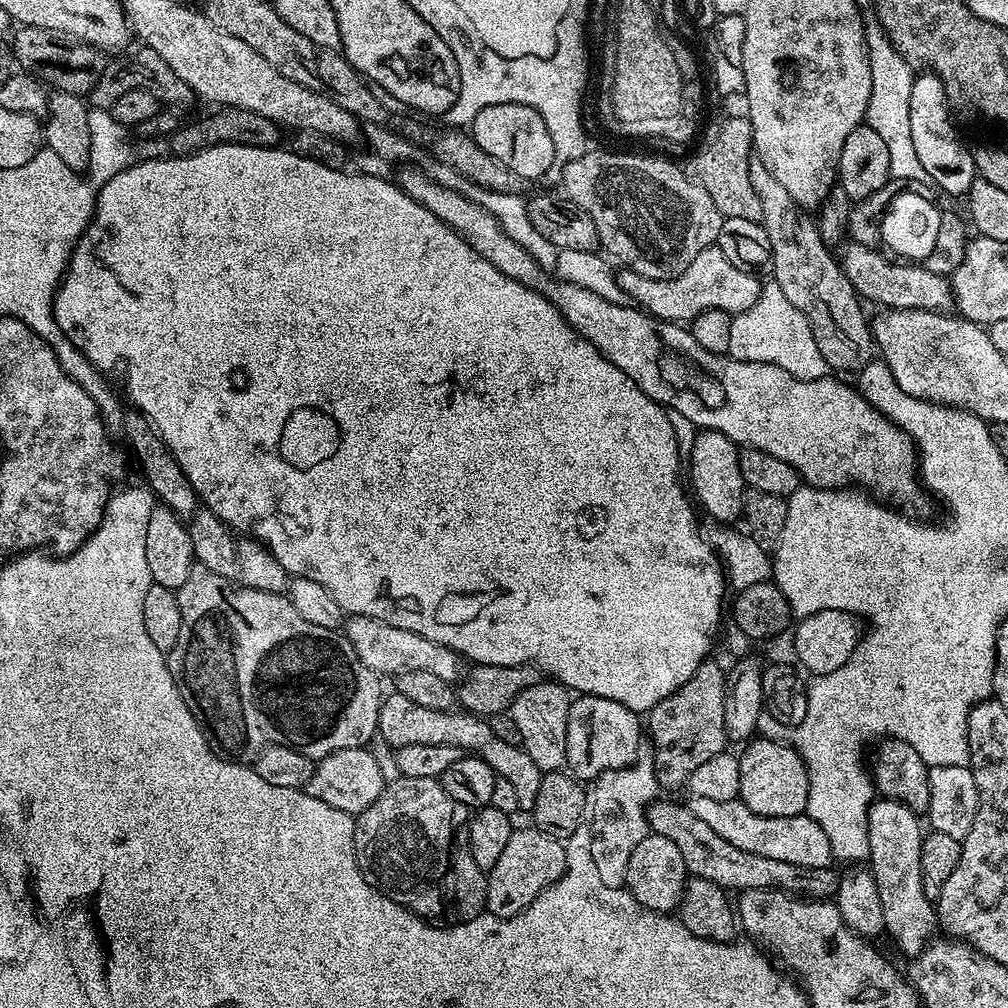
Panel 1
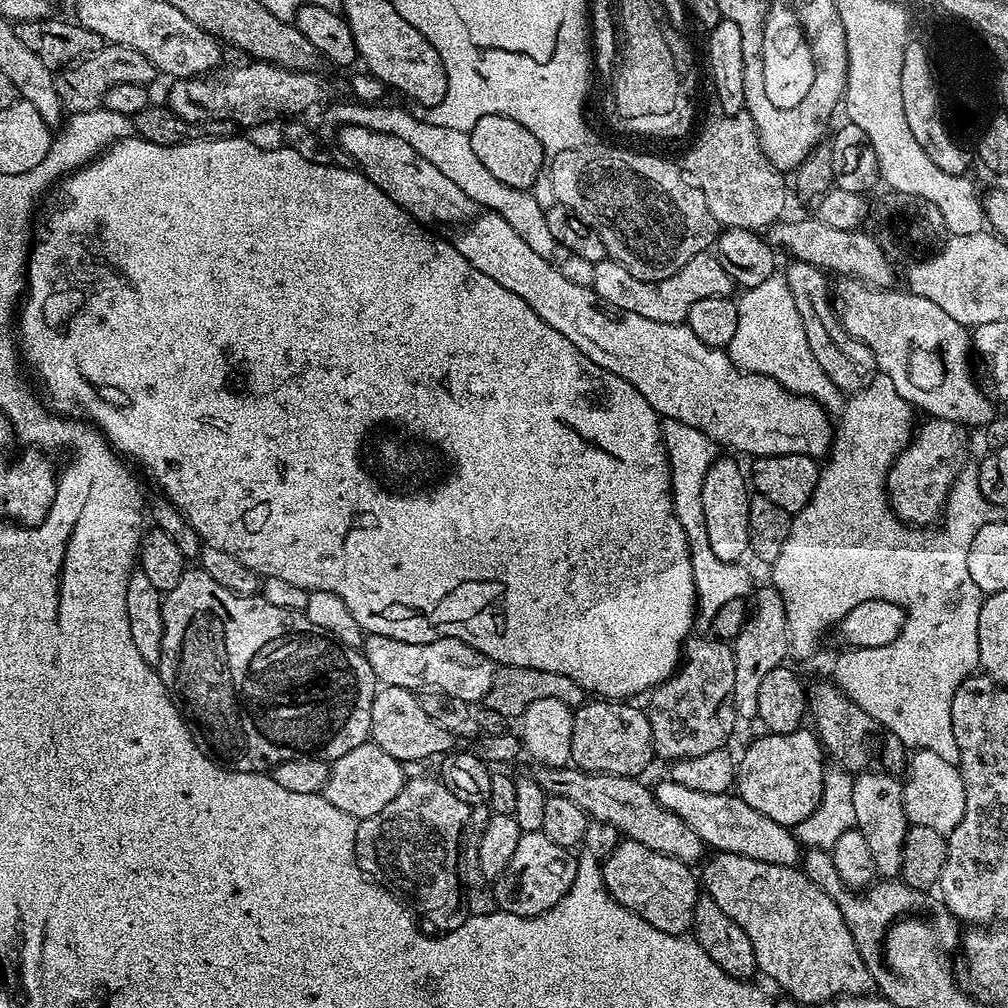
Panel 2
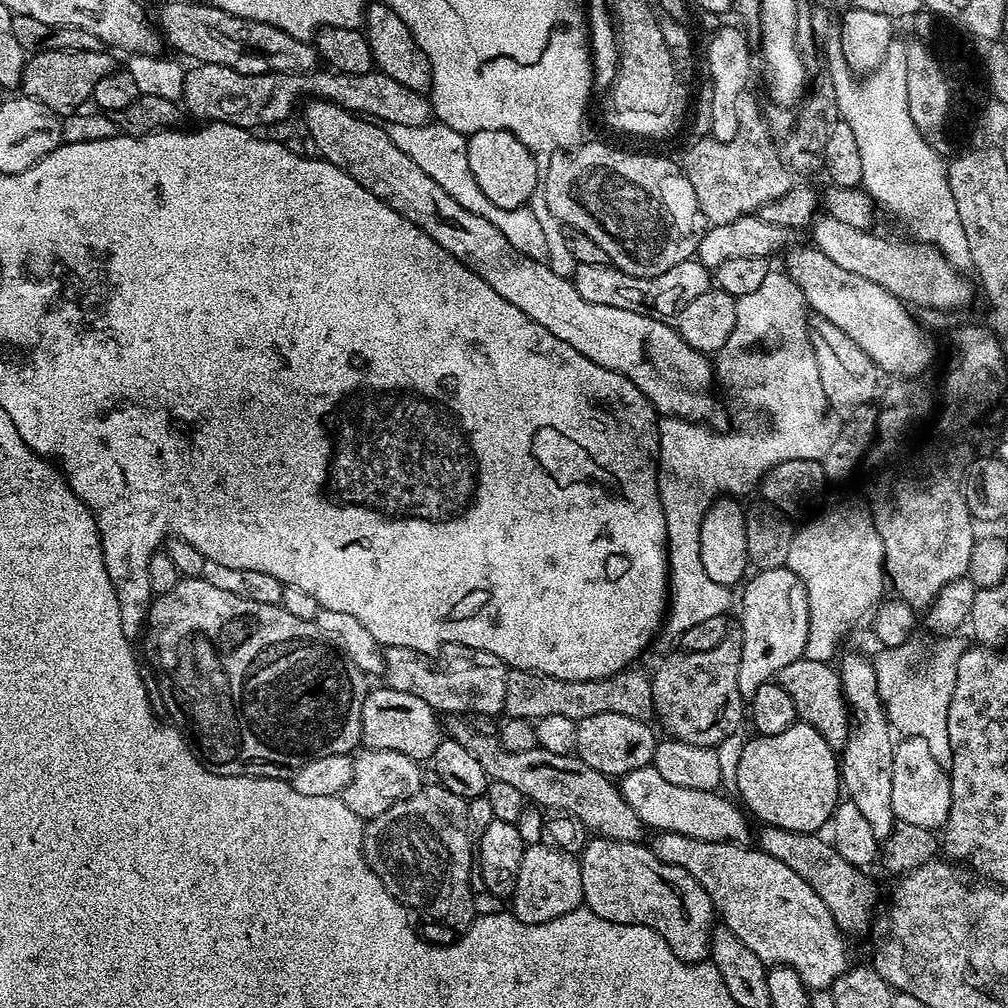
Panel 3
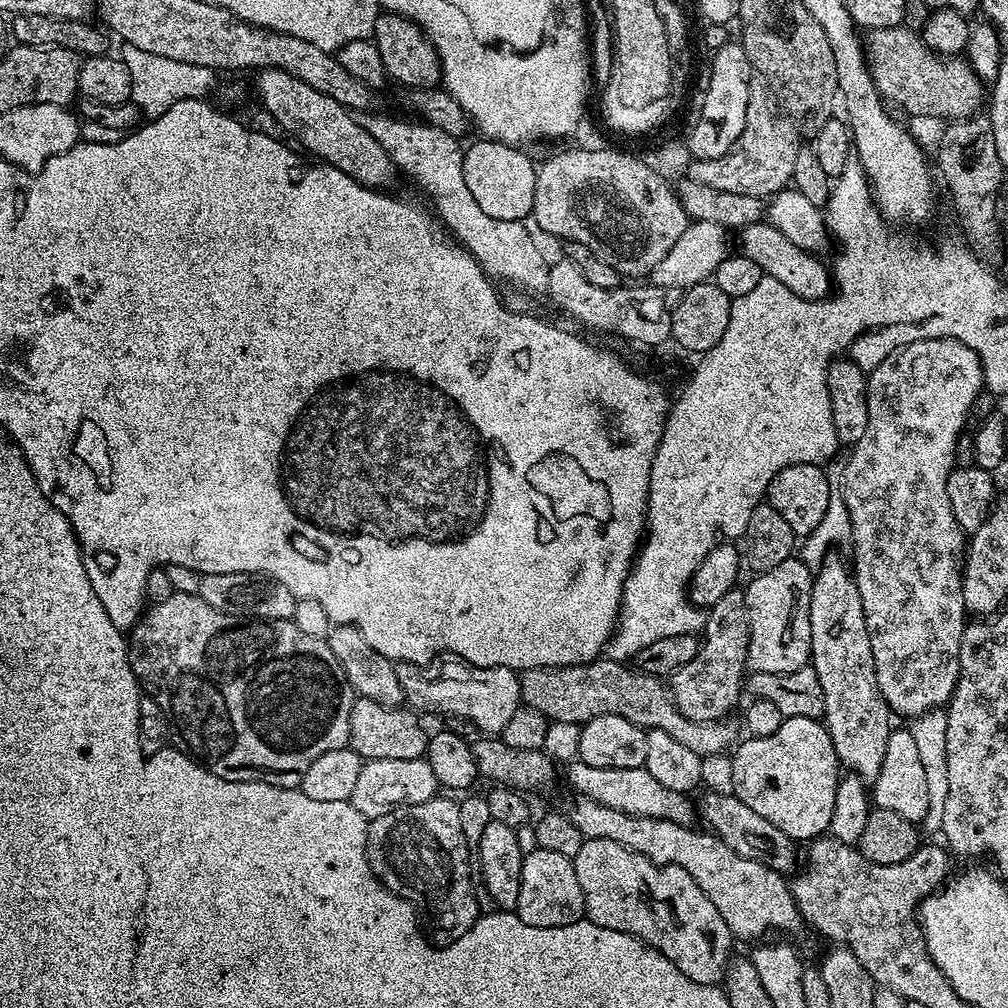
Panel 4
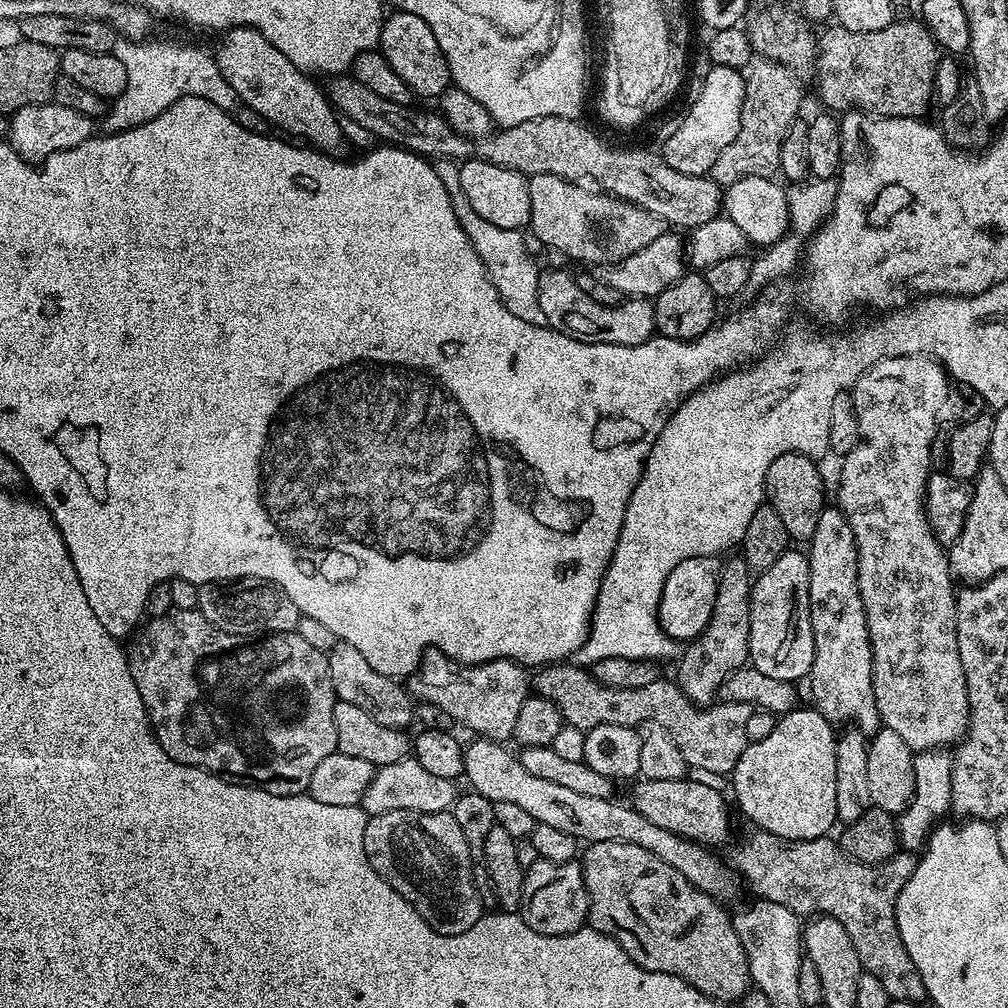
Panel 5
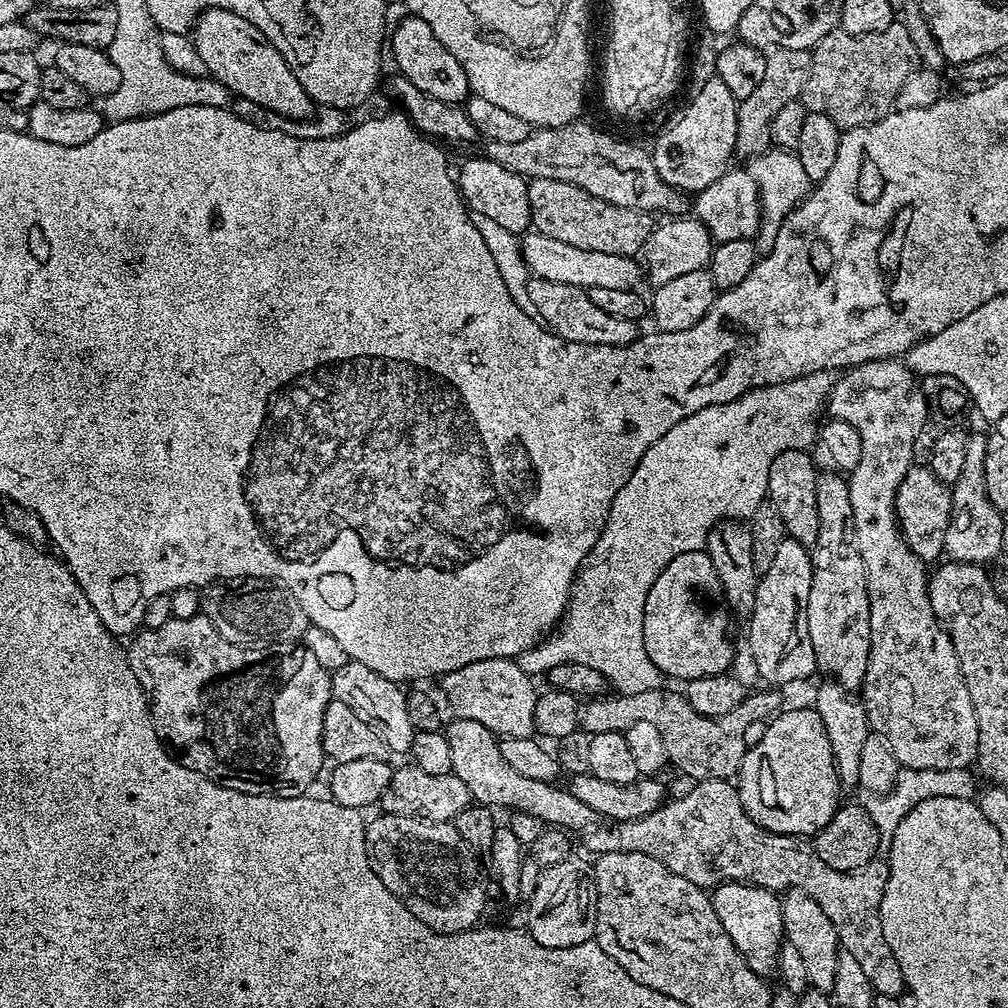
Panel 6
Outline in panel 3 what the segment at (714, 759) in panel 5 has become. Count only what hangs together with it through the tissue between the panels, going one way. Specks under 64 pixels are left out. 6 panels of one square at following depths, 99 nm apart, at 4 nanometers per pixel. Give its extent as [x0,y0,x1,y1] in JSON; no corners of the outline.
[503,666,653,722]

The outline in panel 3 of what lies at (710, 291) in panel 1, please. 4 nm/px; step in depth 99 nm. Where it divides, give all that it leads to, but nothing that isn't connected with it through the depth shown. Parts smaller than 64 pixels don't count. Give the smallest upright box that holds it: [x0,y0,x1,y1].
[571,258,714,318]

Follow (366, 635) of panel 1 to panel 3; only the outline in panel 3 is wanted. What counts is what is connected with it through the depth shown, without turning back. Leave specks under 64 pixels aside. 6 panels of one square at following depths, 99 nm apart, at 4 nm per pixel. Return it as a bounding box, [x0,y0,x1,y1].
[382,646,508,717]

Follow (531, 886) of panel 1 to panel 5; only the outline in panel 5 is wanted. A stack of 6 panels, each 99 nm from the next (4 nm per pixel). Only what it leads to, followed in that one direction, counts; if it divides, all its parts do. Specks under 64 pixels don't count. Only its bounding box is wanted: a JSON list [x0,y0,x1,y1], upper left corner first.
[518,859,588,936]

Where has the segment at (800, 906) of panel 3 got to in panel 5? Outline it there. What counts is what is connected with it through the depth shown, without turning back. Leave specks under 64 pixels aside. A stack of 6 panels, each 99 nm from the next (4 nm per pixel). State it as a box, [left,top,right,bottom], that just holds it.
[464,738,738,902]

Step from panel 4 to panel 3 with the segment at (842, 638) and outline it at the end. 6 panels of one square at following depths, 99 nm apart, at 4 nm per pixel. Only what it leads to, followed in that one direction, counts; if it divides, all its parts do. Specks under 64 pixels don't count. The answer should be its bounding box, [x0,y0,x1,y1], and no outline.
[838,652,898,842]

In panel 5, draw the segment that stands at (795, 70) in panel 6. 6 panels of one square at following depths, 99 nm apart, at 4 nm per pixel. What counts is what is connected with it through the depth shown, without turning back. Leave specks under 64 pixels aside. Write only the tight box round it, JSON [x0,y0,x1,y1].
[710,58,801,186]

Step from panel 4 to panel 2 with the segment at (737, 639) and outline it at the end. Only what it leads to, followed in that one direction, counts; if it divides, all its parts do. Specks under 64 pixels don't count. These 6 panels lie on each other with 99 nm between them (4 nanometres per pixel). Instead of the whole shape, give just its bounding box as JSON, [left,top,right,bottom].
[646,638,738,762]

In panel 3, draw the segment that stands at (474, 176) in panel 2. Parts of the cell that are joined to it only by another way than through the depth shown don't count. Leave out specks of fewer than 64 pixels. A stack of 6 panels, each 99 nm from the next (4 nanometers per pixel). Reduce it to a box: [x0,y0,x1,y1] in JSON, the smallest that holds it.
[387,122,547,261]

